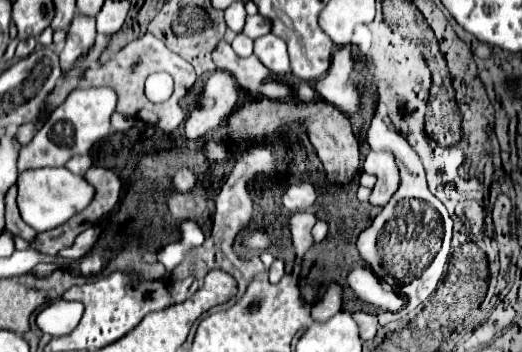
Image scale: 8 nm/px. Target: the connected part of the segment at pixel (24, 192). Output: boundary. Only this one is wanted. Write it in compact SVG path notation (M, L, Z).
M43 167L35 171L25 171L19 175L17 185L17 205L21 211L21 219L39 233L67 223L75 213L83 211L95 197L95 189L91 189L91 183L87 183L85 177L71 173L67 167Z

